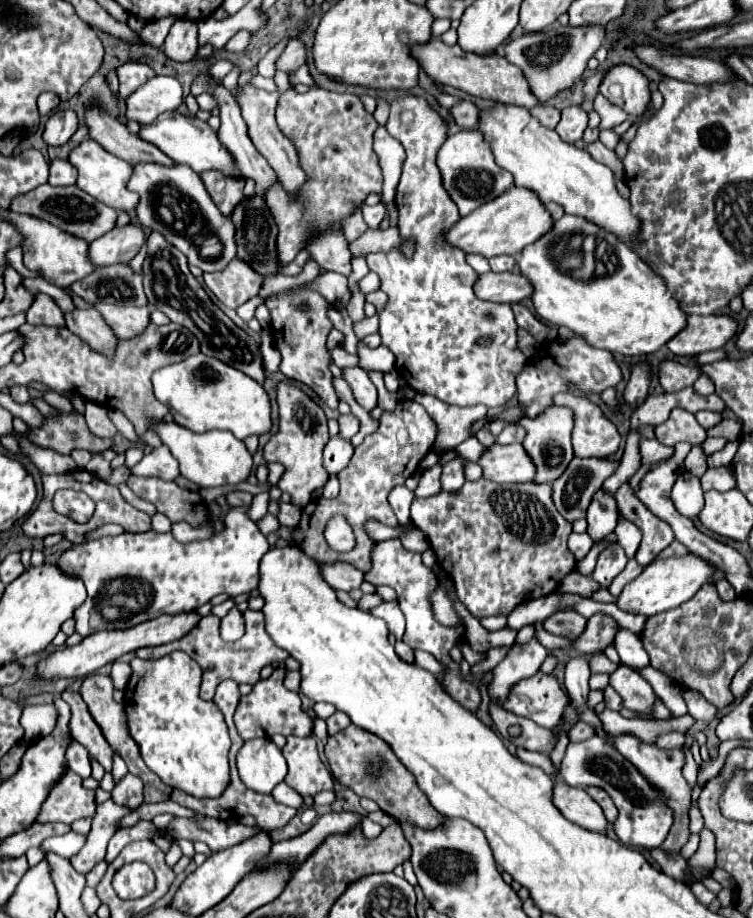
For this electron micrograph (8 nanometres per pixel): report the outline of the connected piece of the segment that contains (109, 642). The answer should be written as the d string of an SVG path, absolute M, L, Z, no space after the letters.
M185 611L185 613L177 613L177 615L163 615L163 617L155 617L149 621L143 621L131 629L119 629L119 631L99 631L93 633L89 637L85 637L77 647L65 647L65 649L57 649L53 651L49 657L45 657L39 665L37 665L37 675L41 681L49 681L55 677L83 677L83 675L91 675L95 671L99 671L103 665L113 663L115 659L119 659L121 655L129 653L129 651L137 651L141 647L157 647L157 645L165 645L171 641L177 641L181 637L185 637L197 623L199 623L201 615L197 611Z

